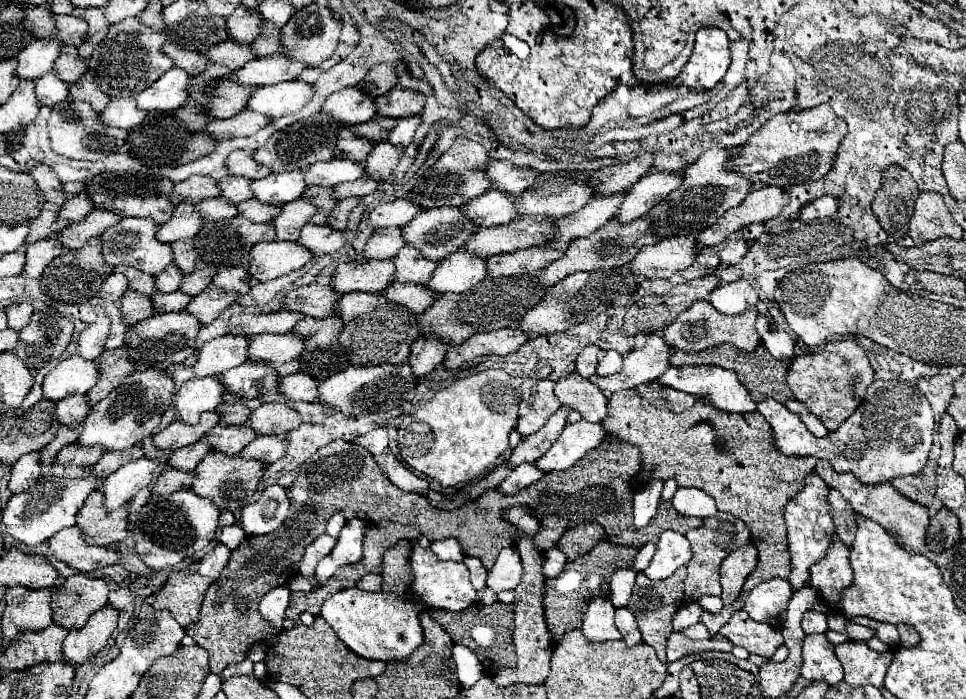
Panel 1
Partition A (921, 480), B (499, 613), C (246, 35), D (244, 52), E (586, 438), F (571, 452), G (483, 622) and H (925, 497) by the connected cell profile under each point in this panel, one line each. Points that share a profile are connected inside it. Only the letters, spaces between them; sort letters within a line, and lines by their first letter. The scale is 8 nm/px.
A H
B G
C
D
E F

